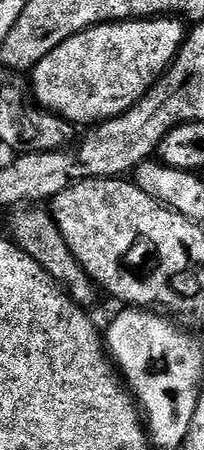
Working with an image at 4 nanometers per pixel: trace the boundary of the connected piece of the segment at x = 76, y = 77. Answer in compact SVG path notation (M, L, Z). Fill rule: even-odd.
M167 17L108 22L84 29L56 47L31 70L33 100L76 125L92 125L117 117L150 87L150 75L144 71L136 73L138 69L146 69L144 65L168 68L175 61L186 36L183 25L179 18Z

